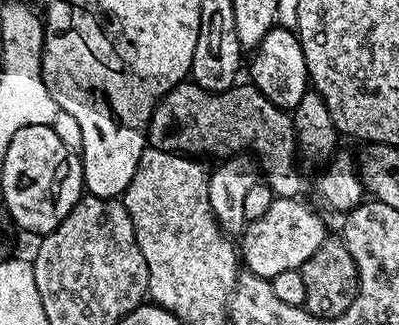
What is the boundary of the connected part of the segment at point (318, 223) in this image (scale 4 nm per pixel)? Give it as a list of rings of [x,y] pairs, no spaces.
[[[275,198],[273,205],[265,212],[265,217],[253,219],[244,227],[237,250],[241,263],[246,270],[253,272],[262,279],[277,277],[277,273],[298,271],[321,249],[323,242],[329,238],[329,231],[323,224],[323,219],[302,198]]]

